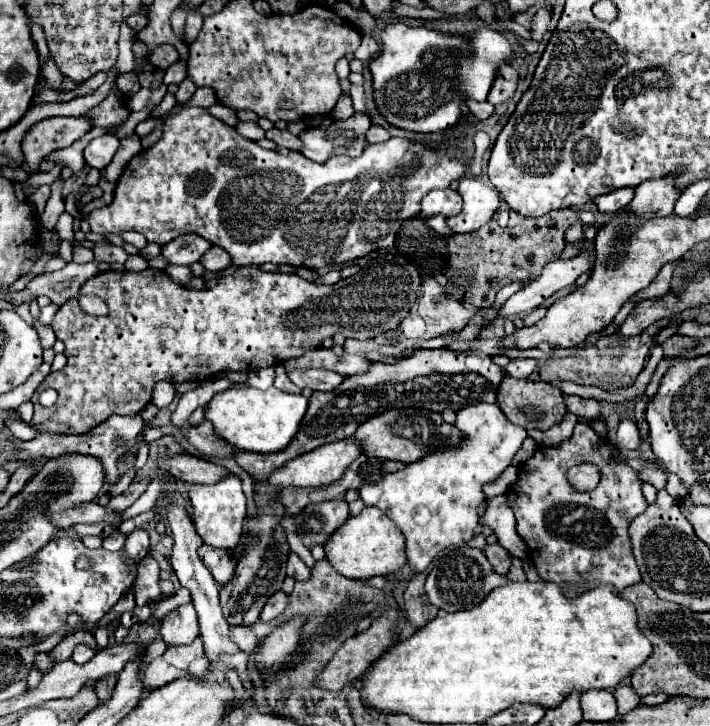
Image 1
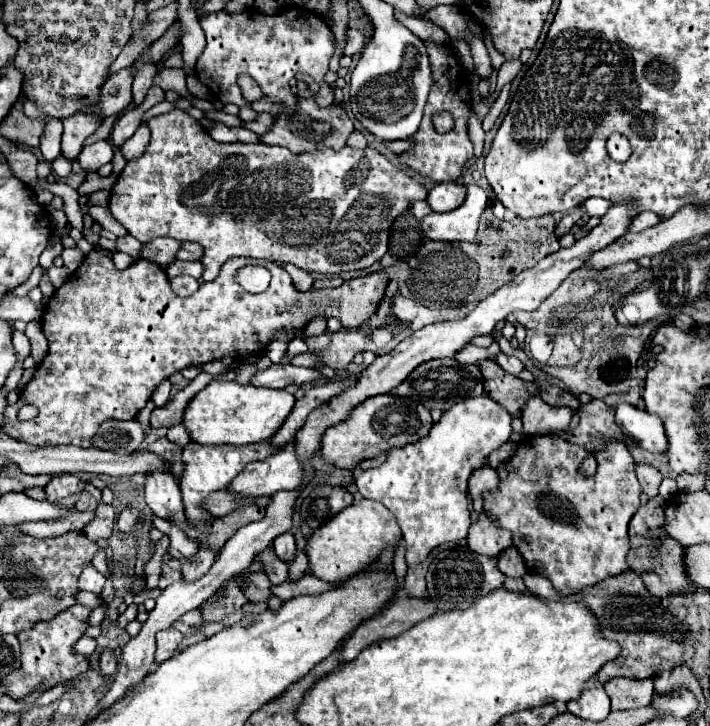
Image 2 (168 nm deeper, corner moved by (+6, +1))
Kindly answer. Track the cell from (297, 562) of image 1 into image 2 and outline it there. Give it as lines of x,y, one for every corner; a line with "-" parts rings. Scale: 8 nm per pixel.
286,532
286,534
280,534
276,540
274,540
274,550
278,554
280,560
284,562
290,562
294,560
294,550
296,550
296,544
294,544
294,534
292,532

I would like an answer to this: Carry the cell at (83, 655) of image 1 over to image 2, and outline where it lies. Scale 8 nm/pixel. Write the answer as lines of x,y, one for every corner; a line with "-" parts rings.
82,636
82,638
76,642
74,650
80,652
80,654
84,654
84,656
90,656
90,654
96,650
96,640
90,638
90,636

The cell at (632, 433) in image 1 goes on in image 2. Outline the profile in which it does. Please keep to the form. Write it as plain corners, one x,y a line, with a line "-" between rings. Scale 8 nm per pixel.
618,404
616,422
624,434
634,438
644,450
650,450
654,454
664,454
668,450
668,440
660,416
648,414
646,410
640,410
632,404

